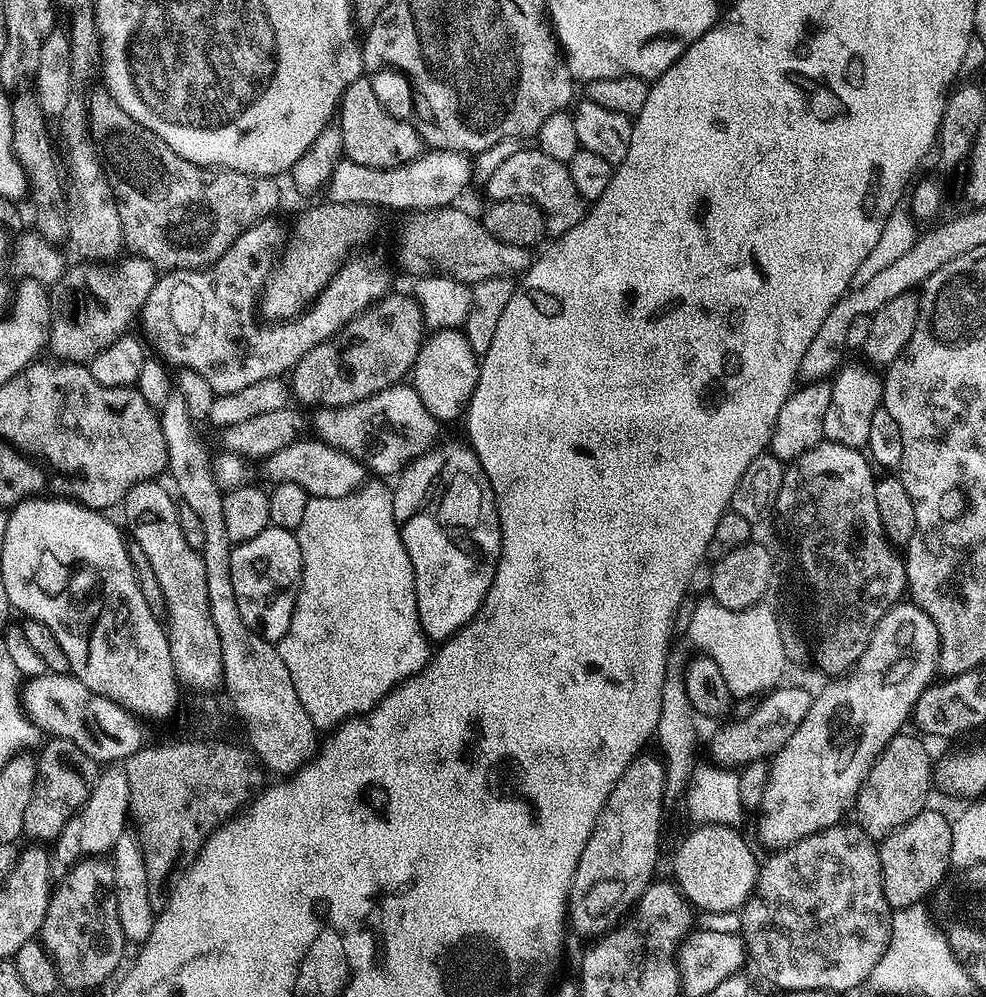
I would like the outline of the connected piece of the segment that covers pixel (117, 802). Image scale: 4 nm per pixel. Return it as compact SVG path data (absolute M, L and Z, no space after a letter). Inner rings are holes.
M110 766L103 769L96 778L86 802L66 822L62 834L54 841L54 851L51 853L53 865L57 869L67 870L79 860L90 856L103 857L111 853L114 842L126 830L124 823L130 820L130 794L129 783L123 769Z

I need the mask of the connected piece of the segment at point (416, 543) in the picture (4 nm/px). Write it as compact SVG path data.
M448 444L445 448L437 446L425 456L419 456L399 473L392 493L394 518L400 526L402 546L414 570L420 629L432 642L451 639L459 628L474 619L494 582L494 574L500 561L500 515L496 509L492 487L475 452L471 447L463 447L459 448L456 444Z

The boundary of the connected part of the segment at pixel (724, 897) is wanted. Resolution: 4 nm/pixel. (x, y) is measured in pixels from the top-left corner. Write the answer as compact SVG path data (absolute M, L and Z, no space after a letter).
M697 825L677 848L672 862L673 879L677 888L697 911L739 911L755 892L760 862L739 832L739 829L731 825Z

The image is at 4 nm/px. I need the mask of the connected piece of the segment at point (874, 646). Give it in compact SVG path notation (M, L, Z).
M901 602L896 605L876 624L874 634L870 638L870 642L866 646L866 650L862 654L862 658L858 658L858 662L853 665L852 671L847 673L846 679L836 678L831 681L829 688L824 688L813 699L812 708L807 711L802 725L798 726L798 730L791 735L789 742L783 747L782 751L776 753L769 765L771 770L771 780L767 783L766 792L763 795L763 802L760 807L760 820L758 822L758 834L761 840L769 848L776 850L788 848L791 844L796 844L802 838L812 833L821 832L822 829L829 828L831 825L839 824L844 819L844 814L851 811L855 805L858 790L861 788L862 782L865 780L866 774L869 772L870 766L876 761L880 752L893 736L901 731L900 719L907 717L911 713L912 707L918 702L921 694L927 690L928 685L933 683L938 676L938 665L940 663L940 635L938 634L938 626L934 626L931 618L923 612L920 607L911 602Z

